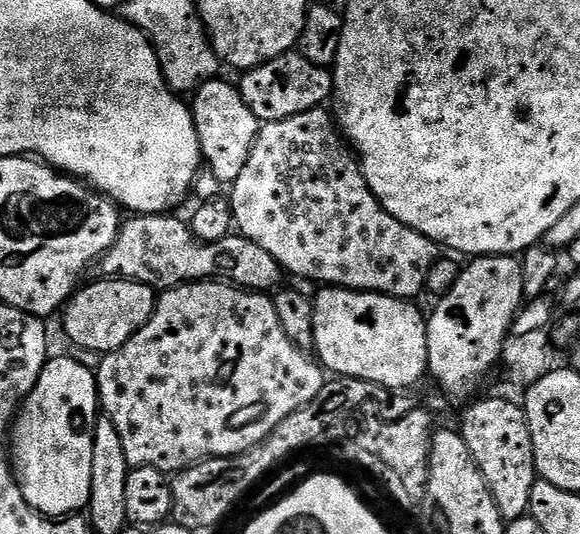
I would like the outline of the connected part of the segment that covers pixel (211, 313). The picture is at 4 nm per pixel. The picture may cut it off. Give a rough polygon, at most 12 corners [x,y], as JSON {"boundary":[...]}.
{"boundary":[[166,288],[98,360],[127,460],[267,439],[325,371],[270,294]]}

